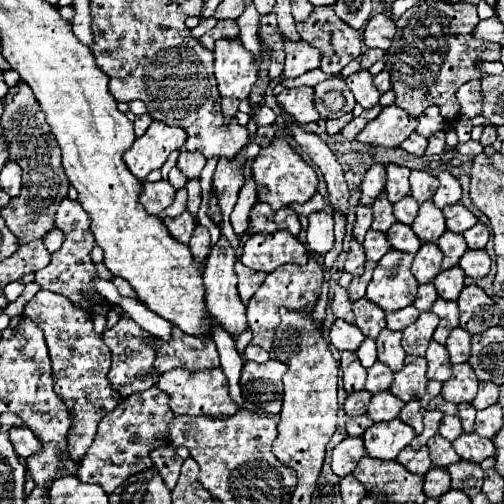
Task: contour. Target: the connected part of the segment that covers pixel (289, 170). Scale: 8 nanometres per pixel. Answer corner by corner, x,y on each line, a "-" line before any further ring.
273,138
273,142
267,148
259,150
259,156
251,164
251,174
257,184
259,202
267,202
273,210
289,206
293,202
303,204
317,190
315,170
283,138

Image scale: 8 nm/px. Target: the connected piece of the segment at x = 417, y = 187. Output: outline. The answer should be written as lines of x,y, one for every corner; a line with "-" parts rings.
413,170
411,172
411,196
423,204
427,200
433,198
433,194
437,192
439,188
439,180
427,172
421,172
421,170

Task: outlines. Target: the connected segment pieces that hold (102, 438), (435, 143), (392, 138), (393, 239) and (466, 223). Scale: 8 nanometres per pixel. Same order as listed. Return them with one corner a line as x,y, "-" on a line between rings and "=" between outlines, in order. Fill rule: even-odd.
157,386
145,392
137,392
135,396
127,396
99,422
97,436
89,446
87,456
79,464
77,478
81,482
101,484
107,494
113,494
113,490
129,476
153,468
153,460
149,458
149,454
171,444
169,422
173,418
175,414
171,412
171,408
167,408
167,396
163,396
=
437,132
433,138
429,138
429,148
427,148
427,156
435,156
435,154
441,154
443,150
447,148
445,144
445,132
=
385,106
381,114
363,128
363,132
357,136
359,142
371,144
371,146
383,146
383,148
397,148
403,140
415,132
417,120
407,116
397,106
=
399,222
389,228
387,240
395,250
409,252
409,254
415,254
421,248
421,240
415,236
411,226
405,226
405,224
399,224
=
461,202
455,204
455,206
443,208
443,214
445,214
445,220
447,220
447,230
451,230
451,232
463,234
465,230
469,230
477,224
475,214
471,214

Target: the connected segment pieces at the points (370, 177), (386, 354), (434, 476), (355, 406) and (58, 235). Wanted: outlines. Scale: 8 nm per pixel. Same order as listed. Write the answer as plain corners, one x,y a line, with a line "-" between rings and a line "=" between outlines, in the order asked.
375,164
375,168
369,168
367,176
363,178
363,184
361,184
361,204
371,206
375,202
375,198
383,192
385,182
387,182
387,174
381,164
=
385,328
377,338
377,354
379,354
379,362
387,364
393,372
399,372
407,356
401,346
401,334
=
431,468
425,474
423,492
427,498
441,498
445,492
449,492
449,472
441,468
=
365,390
349,394
347,400
345,400
345,406
343,406
345,414
347,416
361,416
361,414
365,414
369,400
371,400
371,394
367,394
=
53,228
51,232
47,232
47,236
43,236
43,242
45,242
45,246
47,246
49,252
57,252
61,248
61,244
63,244
63,238
65,238
63,232
57,230
57,228

